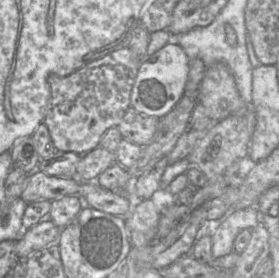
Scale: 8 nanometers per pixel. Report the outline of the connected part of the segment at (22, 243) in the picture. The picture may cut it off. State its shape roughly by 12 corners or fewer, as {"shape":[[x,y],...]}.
{"shape":[[51,220],[23,230],[16,240],[18,259],[55,242],[61,229]]}

